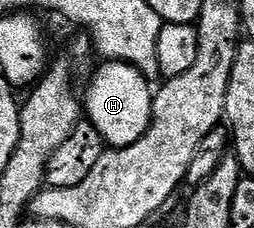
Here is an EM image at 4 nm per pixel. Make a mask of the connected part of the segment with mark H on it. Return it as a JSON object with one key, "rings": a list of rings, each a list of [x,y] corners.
{"rings":[[[108,60],[99,65],[89,77],[90,85],[84,88],[84,116],[89,124],[96,126],[110,148],[123,148],[146,135],[154,105],[152,84],[131,64]]]}

